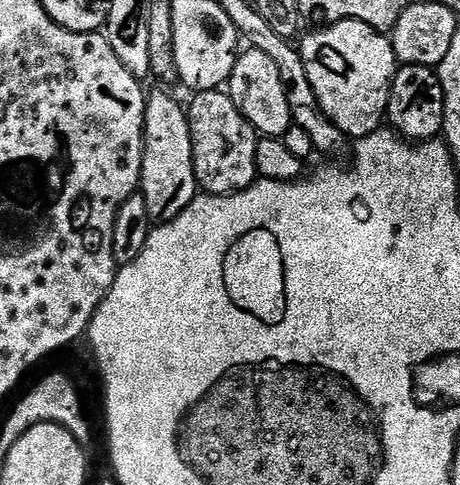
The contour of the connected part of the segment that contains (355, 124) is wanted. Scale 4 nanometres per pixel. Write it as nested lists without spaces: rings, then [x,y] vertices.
[[[357,18],[313,30],[316,30],[313,34],[305,33],[299,39],[298,49],[322,112],[326,112],[333,124],[352,140],[381,129],[388,113],[392,77],[398,69],[391,41]]]

